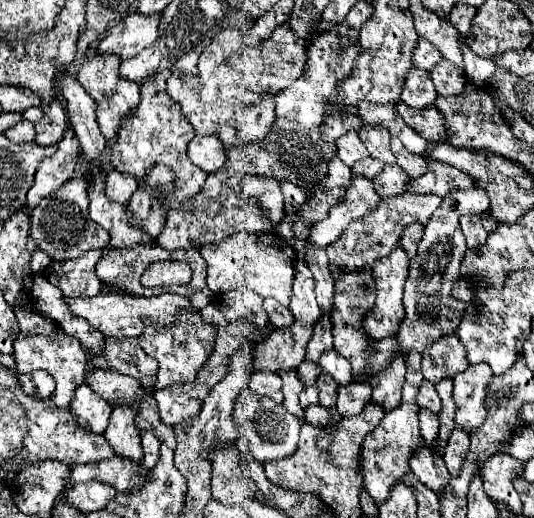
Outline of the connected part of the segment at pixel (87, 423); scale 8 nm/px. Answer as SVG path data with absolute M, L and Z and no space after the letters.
M82 384L78 386L78 390L74 390L74 402L70 402L68 408L76 416L80 428L84 428L86 432L104 434L112 408L88 384Z

